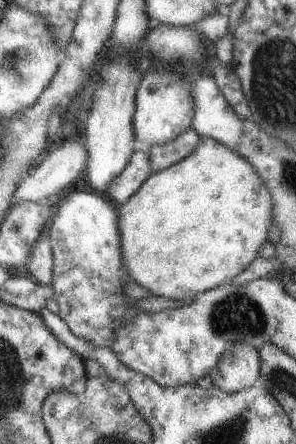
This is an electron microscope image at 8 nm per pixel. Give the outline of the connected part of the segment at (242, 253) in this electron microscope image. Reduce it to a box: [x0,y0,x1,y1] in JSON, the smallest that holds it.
[116,137,274,302]

